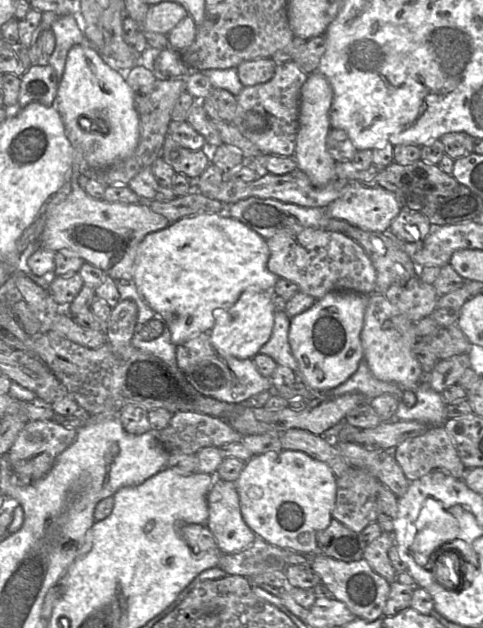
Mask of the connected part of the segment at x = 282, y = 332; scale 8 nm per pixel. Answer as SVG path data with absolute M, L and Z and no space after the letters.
M285 311L274 314L274 325L269 340L260 348L259 354L271 357L277 365L289 367L302 382L298 363L294 358L288 341L290 319Z

